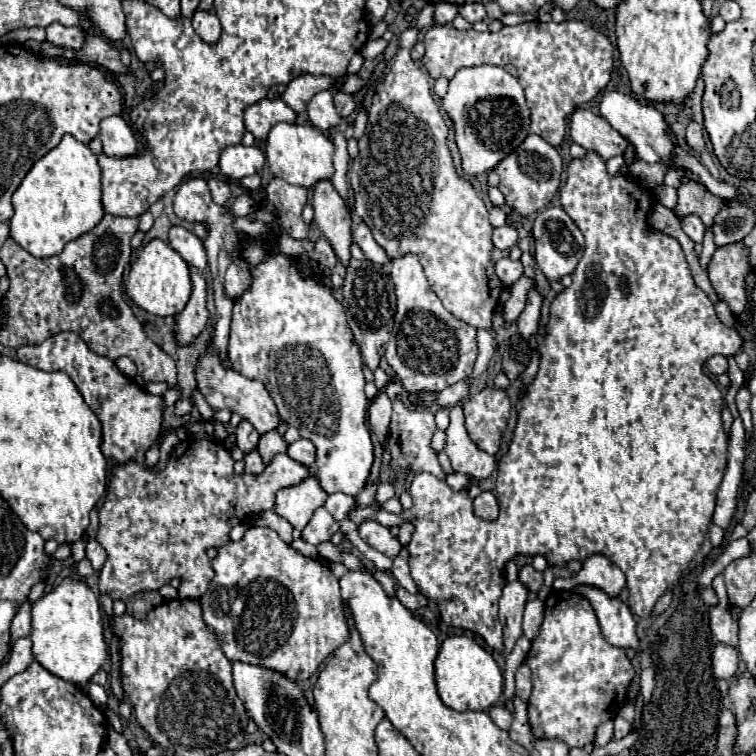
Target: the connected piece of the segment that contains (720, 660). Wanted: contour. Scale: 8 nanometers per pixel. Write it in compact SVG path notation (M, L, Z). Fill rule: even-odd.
M718 644L712 651L712 670L715 678L731 680L737 674L737 648Z

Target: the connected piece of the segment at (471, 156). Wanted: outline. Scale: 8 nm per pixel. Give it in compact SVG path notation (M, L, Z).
M501 66L461 68L449 82L443 98L443 108L453 120L455 142L463 160L463 170L469 176L493 170L503 158L515 152L529 134L531 110L517 78Z

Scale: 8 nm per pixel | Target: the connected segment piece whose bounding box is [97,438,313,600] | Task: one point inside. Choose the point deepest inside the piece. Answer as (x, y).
(155, 526)

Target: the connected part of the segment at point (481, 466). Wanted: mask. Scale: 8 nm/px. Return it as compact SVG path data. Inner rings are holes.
M455 404L449 408L451 412L451 424L445 430L447 434L447 444L445 444L445 452L451 460L451 466L455 472L461 474L473 474L475 478L483 480L489 478L495 470L497 470L497 462L491 454L479 450L463 424L463 406Z

